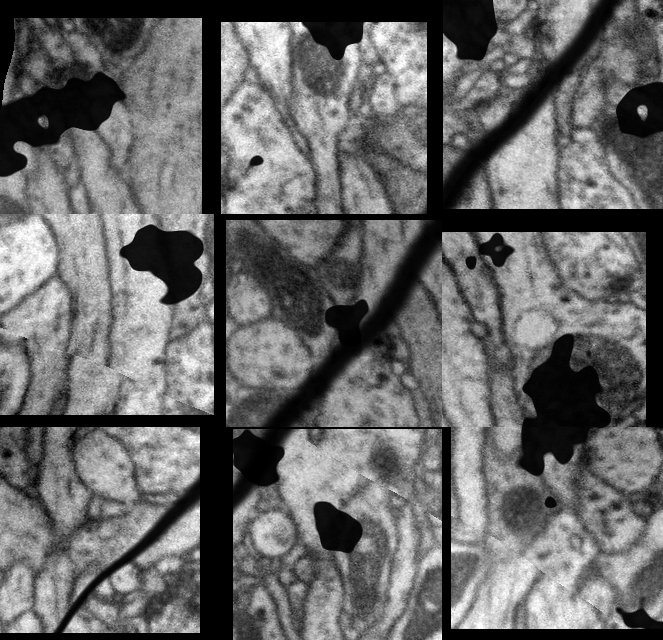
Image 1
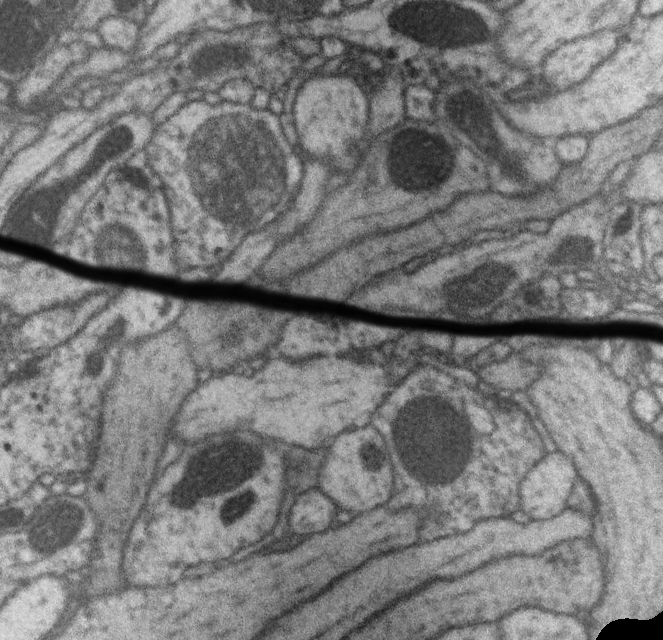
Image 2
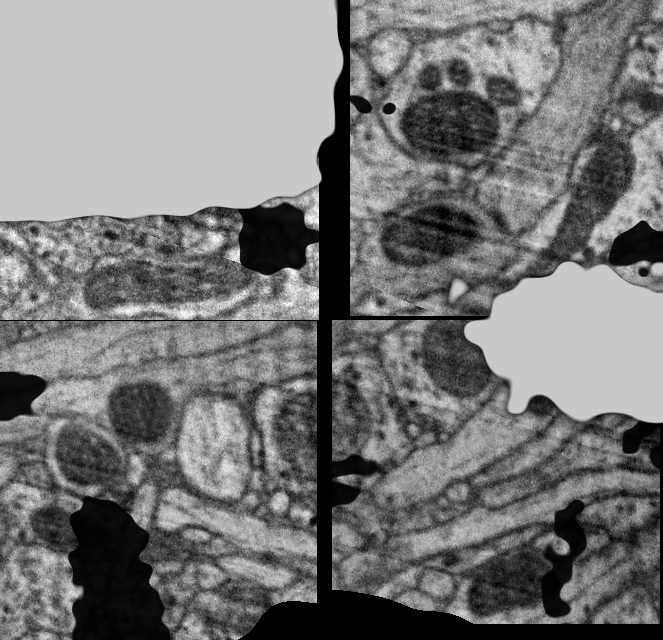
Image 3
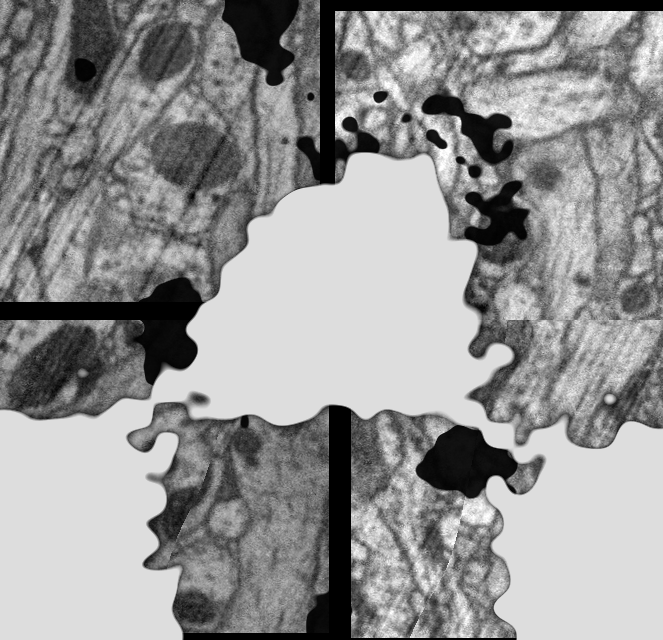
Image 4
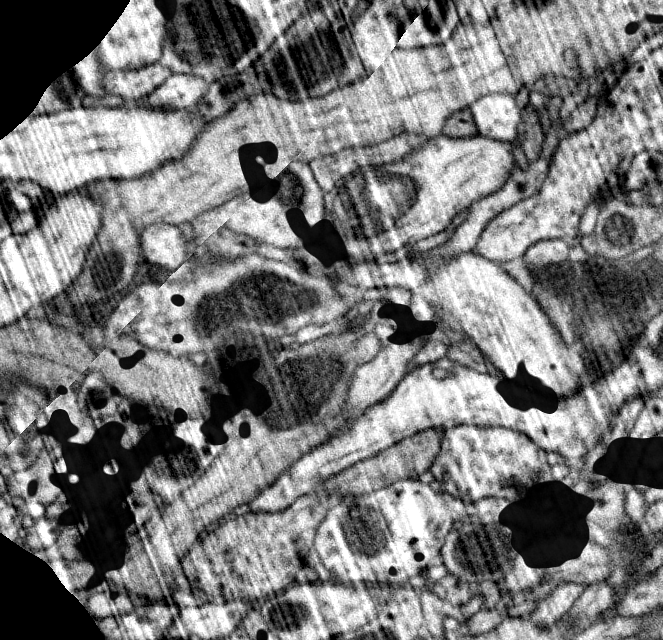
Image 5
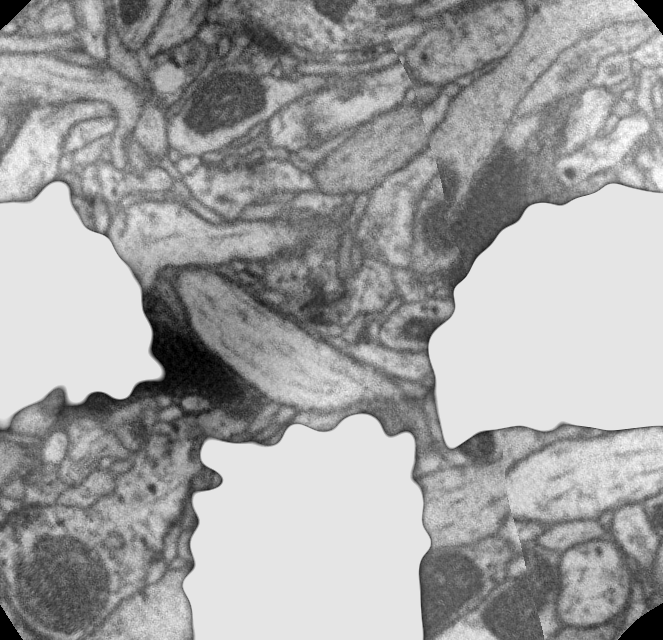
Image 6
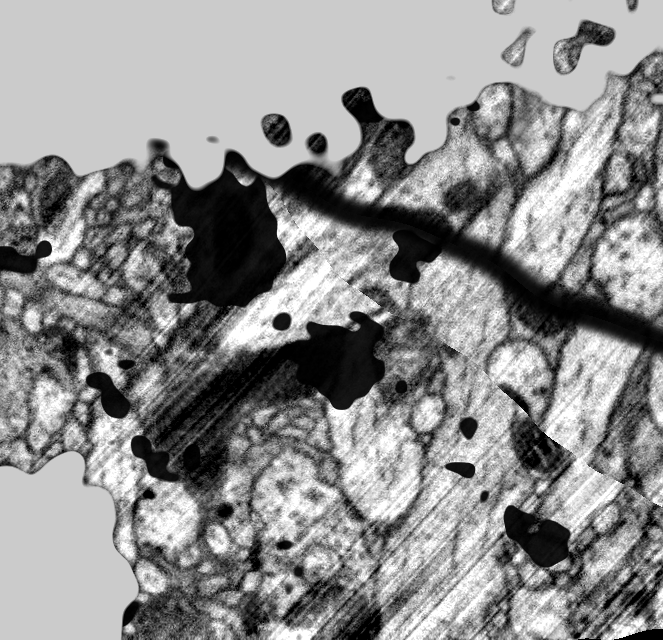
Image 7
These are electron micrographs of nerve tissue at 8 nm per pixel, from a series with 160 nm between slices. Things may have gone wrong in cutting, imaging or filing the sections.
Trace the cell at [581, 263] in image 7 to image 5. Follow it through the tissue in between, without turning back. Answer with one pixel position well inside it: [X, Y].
[134, 85]

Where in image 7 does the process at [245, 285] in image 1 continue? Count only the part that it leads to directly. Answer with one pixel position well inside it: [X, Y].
[491, 106]

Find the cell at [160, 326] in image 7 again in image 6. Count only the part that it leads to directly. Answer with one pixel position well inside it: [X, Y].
[226, 192]

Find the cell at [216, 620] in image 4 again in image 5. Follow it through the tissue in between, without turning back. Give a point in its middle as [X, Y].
[280, 203]

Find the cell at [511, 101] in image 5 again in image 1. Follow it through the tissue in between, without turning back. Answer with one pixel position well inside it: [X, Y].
[273, 536]

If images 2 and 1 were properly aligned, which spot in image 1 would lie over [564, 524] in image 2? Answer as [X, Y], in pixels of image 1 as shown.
[63, 471]

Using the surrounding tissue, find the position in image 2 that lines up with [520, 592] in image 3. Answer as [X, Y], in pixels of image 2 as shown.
[21, 26]

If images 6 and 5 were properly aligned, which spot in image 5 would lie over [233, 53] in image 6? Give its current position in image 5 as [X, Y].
[484, 595]

